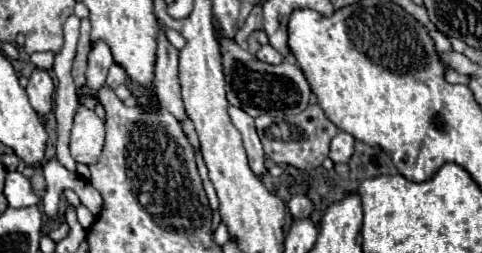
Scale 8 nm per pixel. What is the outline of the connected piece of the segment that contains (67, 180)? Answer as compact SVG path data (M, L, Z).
M50 158L44 164L44 178L46 178L46 196L44 196L44 212L48 218L58 218L58 202L60 192L64 188L72 188L76 192L82 192L82 178L78 174L68 172L56 158Z

